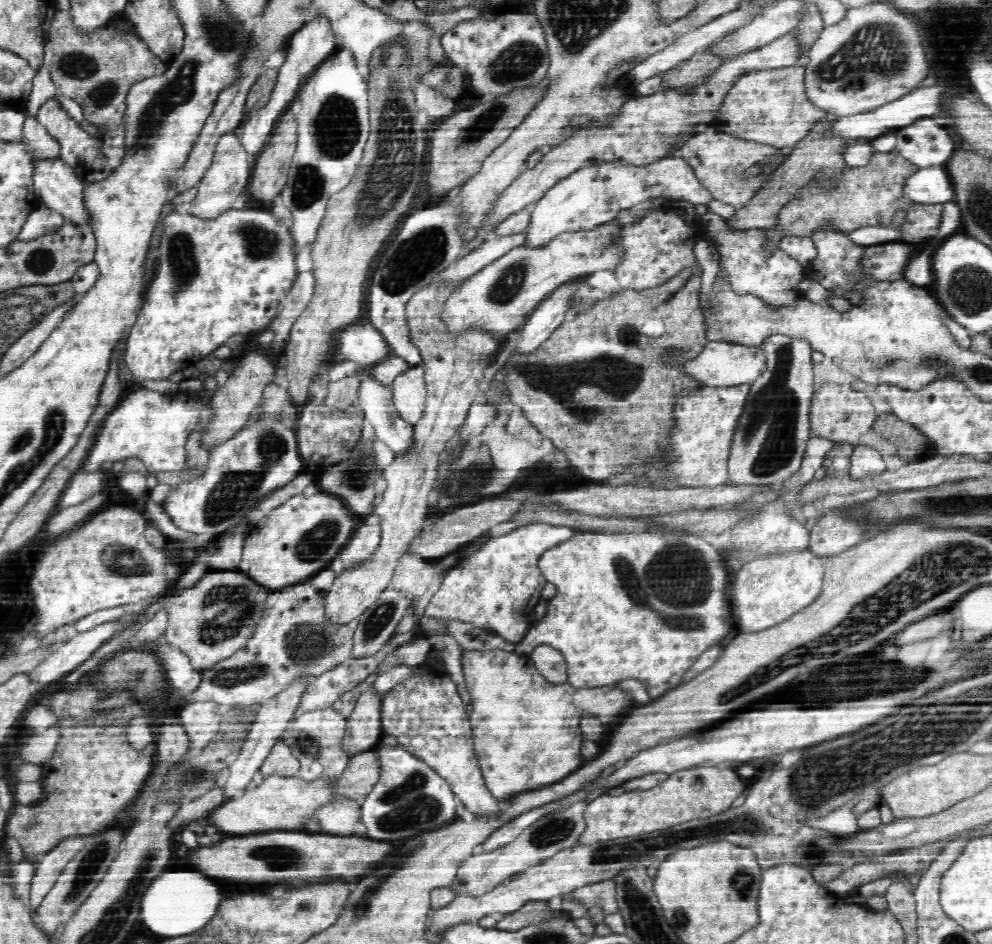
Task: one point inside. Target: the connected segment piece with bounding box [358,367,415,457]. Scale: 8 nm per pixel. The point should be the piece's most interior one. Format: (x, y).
(376, 400)

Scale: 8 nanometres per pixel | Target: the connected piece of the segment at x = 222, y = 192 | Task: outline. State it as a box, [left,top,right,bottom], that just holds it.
[183,132,257,217]

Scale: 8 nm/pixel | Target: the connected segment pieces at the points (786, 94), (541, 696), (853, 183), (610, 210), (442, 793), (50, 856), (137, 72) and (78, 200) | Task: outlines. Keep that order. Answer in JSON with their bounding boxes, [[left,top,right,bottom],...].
[[710,64,828,149],[459,649,632,798],[763,148,943,256],[525,154,714,248],[360,744,458,840],[28,835,92,912],[43,10,169,167],[33,157,92,223]]

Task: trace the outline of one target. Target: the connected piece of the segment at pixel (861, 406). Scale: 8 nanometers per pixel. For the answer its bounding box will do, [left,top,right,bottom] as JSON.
[811,383,878,446]

